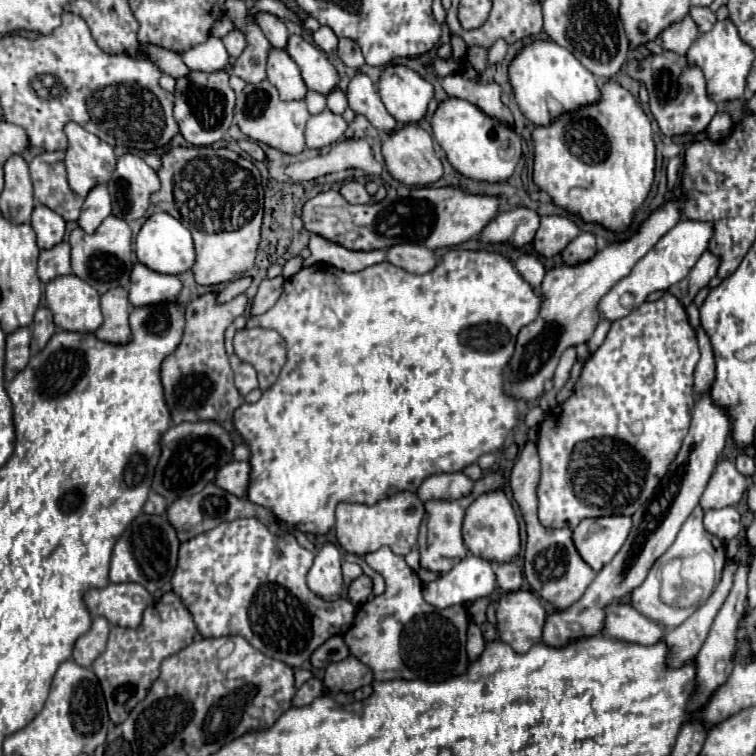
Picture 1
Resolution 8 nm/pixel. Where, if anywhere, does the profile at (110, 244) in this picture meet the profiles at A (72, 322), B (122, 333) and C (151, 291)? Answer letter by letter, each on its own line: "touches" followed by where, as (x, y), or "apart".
A: touches (86, 282)
B: touches (113, 287)
C: touches (129, 275)

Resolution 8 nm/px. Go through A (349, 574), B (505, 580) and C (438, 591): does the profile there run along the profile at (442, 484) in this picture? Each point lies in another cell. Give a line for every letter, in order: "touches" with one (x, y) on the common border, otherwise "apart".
A: apart
B: apart
C: apart

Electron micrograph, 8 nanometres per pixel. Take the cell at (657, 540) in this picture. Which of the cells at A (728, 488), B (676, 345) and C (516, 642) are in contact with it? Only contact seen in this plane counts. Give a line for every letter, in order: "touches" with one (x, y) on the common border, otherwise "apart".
A: touches (708, 481)
B: touches (671, 461)
C: touches (543, 625)

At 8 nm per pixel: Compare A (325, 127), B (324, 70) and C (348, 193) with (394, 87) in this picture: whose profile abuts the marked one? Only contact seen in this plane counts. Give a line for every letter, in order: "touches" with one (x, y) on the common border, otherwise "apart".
A: apart
B: apart
C: apart

